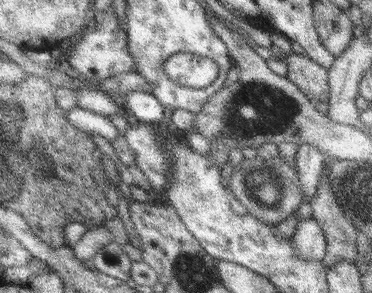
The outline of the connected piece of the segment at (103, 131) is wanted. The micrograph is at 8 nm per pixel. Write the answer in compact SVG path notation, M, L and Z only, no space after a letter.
M76 106L65 111L66 121L76 129L90 135L98 135L107 142L113 143L121 149L124 144L123 134L118 134L116 128L103 115L96 115L88 110L80 109Z

